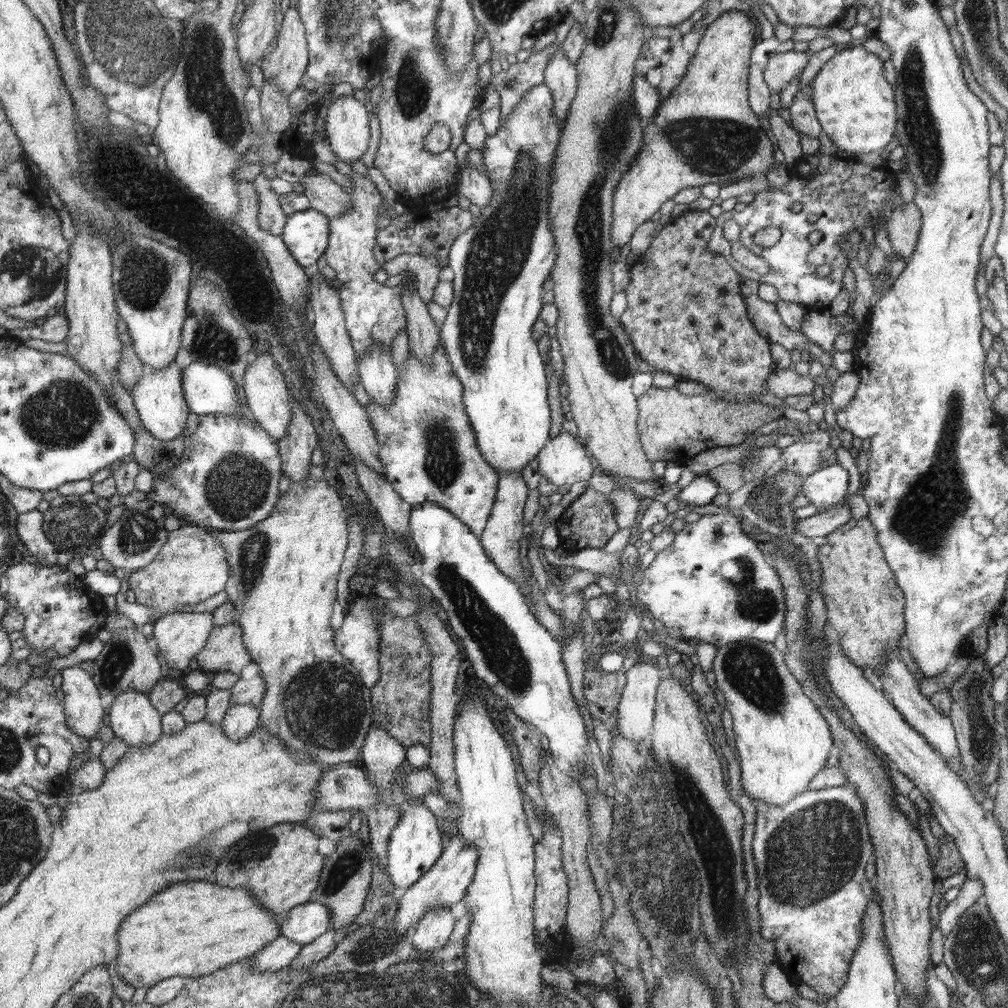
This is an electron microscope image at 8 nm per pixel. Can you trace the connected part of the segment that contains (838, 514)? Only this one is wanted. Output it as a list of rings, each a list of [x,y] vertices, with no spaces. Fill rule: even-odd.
[[[840,504],[796,521],[795,530],[814,540],[821,540],[852,518],[848,504]]]

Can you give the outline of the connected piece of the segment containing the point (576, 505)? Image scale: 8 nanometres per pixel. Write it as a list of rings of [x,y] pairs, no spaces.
[[[587,488],[565,508],[565,511],[557,518],[555,527],[559,534],[559,547],[571,553],[583,548],[602,549],[612,535],[620,530],[616,524],[614,505],[608,500],[607,495],[591,488]]]

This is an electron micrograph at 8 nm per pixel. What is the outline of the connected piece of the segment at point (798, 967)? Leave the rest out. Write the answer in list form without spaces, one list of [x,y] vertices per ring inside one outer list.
[[[846,784],[824,790],[809,790],[782,807],[753,800],[756,821],[752,853],[756,864],[758,912],[761,937],[773,940],[774,963],[795,982],[803,982],[819,995],[832,998],[848,979],[848,960],[859,947],[864,932],[864,913],[871,901],[871,882],[864,876],[864,866],[874,861],[874,848],[866,826],[864,802],[856,788]]]

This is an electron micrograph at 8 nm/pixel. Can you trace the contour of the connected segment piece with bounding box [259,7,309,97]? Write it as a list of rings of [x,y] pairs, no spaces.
[[[289,7],[284,14],[275,49],[266,54],[259,65],[265,80],[290,96],[301,85],[309,61],[305,26],[297,7]]]

